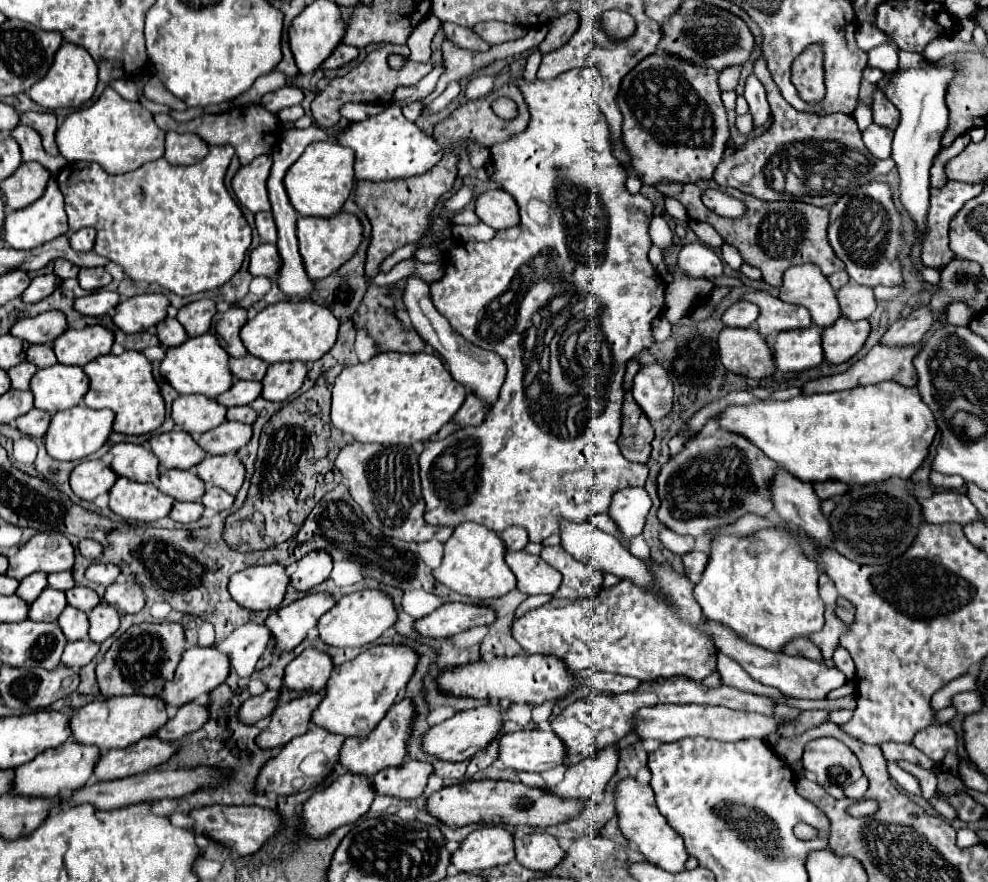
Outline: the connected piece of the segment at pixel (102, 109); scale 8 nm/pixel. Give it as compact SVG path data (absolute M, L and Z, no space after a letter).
M111 86L103 90L103 94L95 104L71 112L59 126L55 140L61 156L65 156L69 162L97 162L109 174L125 174L137 170L141 164L157 160L165 152L165 132L159 130L159 126L155 126L153 114L141 102L129 102L121 98Z

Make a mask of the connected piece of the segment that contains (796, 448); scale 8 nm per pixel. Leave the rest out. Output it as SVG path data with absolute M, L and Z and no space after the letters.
M879 382L879 384L873 384L873 386L865 386L865 388L851 388L851 390L843 390L843 392L831 392L831 394L811 394L811 396L797 396L797 398L791 398L787 402L773 402L773 400L763 400L763 402L755 402L755 404L745 404L745 406L727 406L723 412L721 412L721 420L719 420L721 428L729 430L729 432L735 432L735 434L741 434L745 438L749 438L755 446L759 446L771 460L775 460L779 466L783 466L787 472L791 472L793 476L797 476L799 480L805 480L805 482L821 482L821 480L839 480L839 482L845 482L849 486L859 486L859 484L877 484L881 480L887 480L887 478L903 478L907 480L921 464L923 460L927 458L929 454L929 446L937 434L937 426L935 426L935 418L931 414L931 410L923 404L919 392L915 386L911 388L903 388L899 386L897 382Z

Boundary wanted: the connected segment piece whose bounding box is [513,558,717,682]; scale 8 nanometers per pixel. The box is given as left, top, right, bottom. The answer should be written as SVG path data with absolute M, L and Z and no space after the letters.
M651 558L643 562L647 562L647 566L655 570L655 582L659 582L659 590L663 590L663 598L653 598L655 594L647 594L647 590L643 590L641 586L635 586L633 582L627 580L619 580L611 588L601 588L593 600L553 598L541 608L525 612L513 624L513 638L521 644L521 648L527 654L555 656L563 660L569 670L591 668L591 670L633 676L645 682L657 678L675 678L675 676L685 676L701 682L705 676L715 672L717 648L713 644L713 638L699 628L705 618L701 614L699 604L693 598L695 584L685 574L675 572L667 562L653 562Z

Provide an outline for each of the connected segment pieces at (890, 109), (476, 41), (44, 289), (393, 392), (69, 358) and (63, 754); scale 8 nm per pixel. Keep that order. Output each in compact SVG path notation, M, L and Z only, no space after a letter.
M877 90L873 98L873 120L879 126L891 128L891 130L895 130L899 124L899 110L883 96L881 90Z
M443 24L447 36L451 40L455 40L455 44L459 44L461 48L469 48L469 50L489 50L491 44L483 42L471 28L465 26L455 26L455 24Z
M45 274L45 276L37 276L35 280L31 280L29 288L23 292L23 302L33 304L39 302L47 296L51 296L59 286L59 278L55 274Z
M383 352L371 358L365 364L345 366L337 376L333 386L333 406L331 406L331 422L341 432L355 436L357 442L379 442L379 444L415 444L425 442L433 434L447 424L465 400L465 386L459 386L441 362L441 358L433 352L419 354L401 354L401 352Z
M95 324L95 326L87 326L83 330L67 328L65 334L61 334L55 340L53 350L61 364L85 366L87 362L95 360L97 356L111 352L113 342L115 342L115 334L109 328Z
M67 740L59 748L45 750L35 760L31 760L23 766L17 766L13 788L15 788L15 792L25 794L25 796L41 796L41 794L57 796L57 794L73 792L77 788L83 788L89 782L89 778L93 776L95 758L99 758L99 754L101 754L101 750L95 750L95 746L75 746L75 742Z

